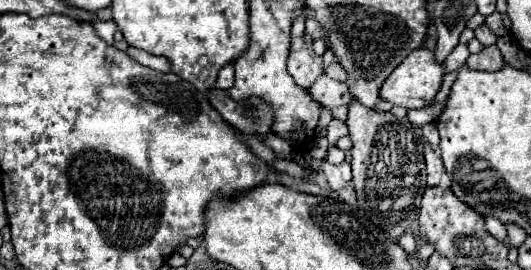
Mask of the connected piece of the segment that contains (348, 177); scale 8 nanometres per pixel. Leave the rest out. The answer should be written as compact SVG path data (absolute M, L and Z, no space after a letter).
M314 161L312 165L316 165L320 173L326 175L328 179L328 185L332 189L342 189L344 185L348 185L352 181L352 173L350 173L350 163L340 163L340 165L331 165L326 163L326 161Z

